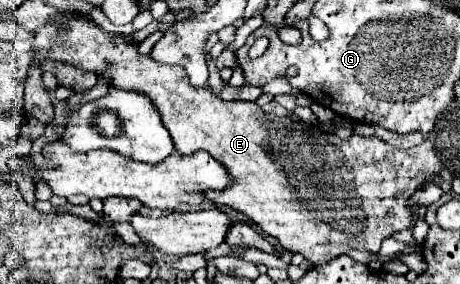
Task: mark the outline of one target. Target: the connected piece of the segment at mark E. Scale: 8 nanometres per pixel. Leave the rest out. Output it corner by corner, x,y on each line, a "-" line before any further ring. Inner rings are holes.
68,17
66,23
68,23
68,31
66,31
66,33
60,33
58,29
54,29
54,25
46,25
46,27
38,29
38,31
34,33
34,37
38,39
38,45
52,45
52,57
46,57
46,59
66,61
66,63
78,65
80,69
94,71
94,73
102,75
102,77
104,77
112,87
116,87
116,89
138,91
138,93
148,95
148,97
154,101
156,109
160,111
160,117
162,117
166,129
168,129
170,135
172,135
172,141
174,141
176,151
180,151
182,155
190,155
190,153
194,153
194,151
204,149
204,151
212,153
214,159
222,161
222,165
226,165
226,169
230,171
230,175
232,175
232,179
234,179
232,187
228,187
228,189
224,189
224,191
210,191
210,193
206,193
206,199
210,199
210,201
216,203
216,205
228,205
228,207
232,207
232,209
244,213
244,215
246,215
254,225
258,225
266,235
274,237
274,239
280,243
280,247
284,247
284,249
288,249
288,251
292,251
292,253
304,255
304,259
308,259
314,267
324,265
324,263
330,261
332,257
344,253
346,247
348,247
348,249
362,249
362,251
368,251
368,253
378,253
378,249
380,249
380,245
382,245
382,241
384,241
386,237
390,237
390,235
394,235
394,233
398,233
398,231
404,231
404,229
410,229
410,227
412,227
412,209
410,209
410,205
408,205
408,199
410,199
420,187
424,187
426,183
436,183
436,185
440,185
440,171
442,171
444,167
442,167
442,163
440,163
440,159
438,159
438,155
436,155
436,151
434,151
434,147
432,147
430,141
424,141
424,143
420,143
418,147
412,147
412,149
408,149
408,151
402,151
402,149
390,147
388,143
380,141
378,137
360,137
360,135
352,135
350,139
338,139
334,133
328,133
326,129
320,129
318,125
306,125
304,121
290,119
290,117
266,115
256,103
250,103
250,101
222,101
222,99
216,97
208,87
194,89
194,87
188,83
188,77
186,77
186,73
184,73
182,67
172,67
172,65
156,63
154,59
150,59
150,55
140,55
140,53
136,51
138,45
126,43
126,37
118,37
118,35
106,33
104,29
96,27
96,25
94,25
92,21
88,21
86,17
-
62,37
66,37
66,45
60,43

